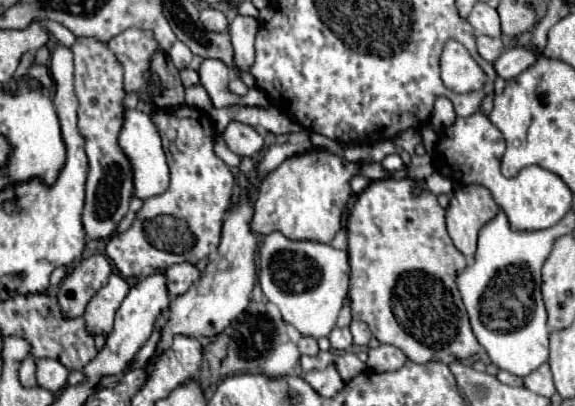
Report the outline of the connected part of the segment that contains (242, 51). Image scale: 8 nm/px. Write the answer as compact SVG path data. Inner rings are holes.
M238 16L234 20L232 46L234 46L234 68L240 72L248 72L250 64L254 64L254 38L258 32L258 20L244 20ZM250 22L250 24L248 24Z

